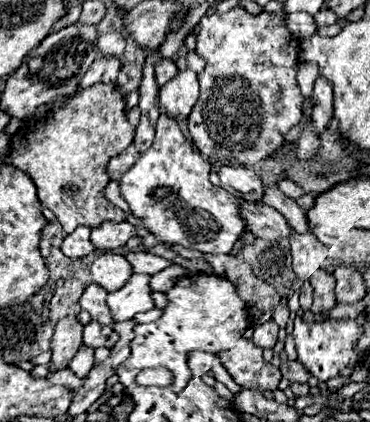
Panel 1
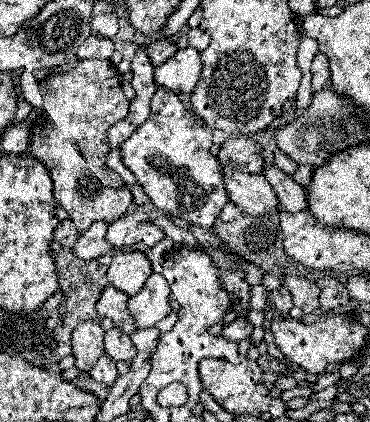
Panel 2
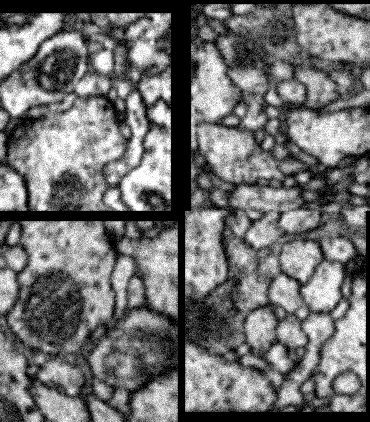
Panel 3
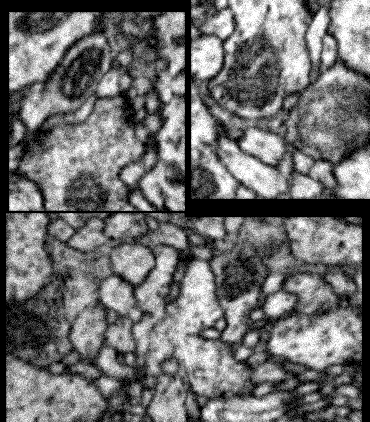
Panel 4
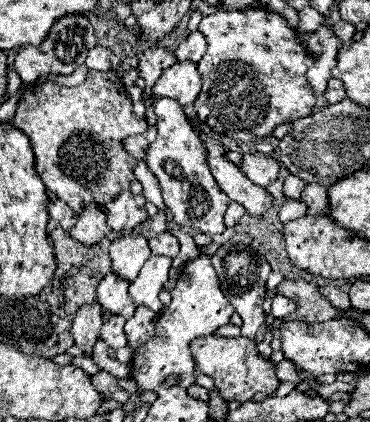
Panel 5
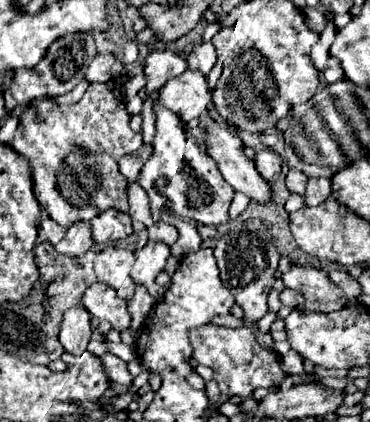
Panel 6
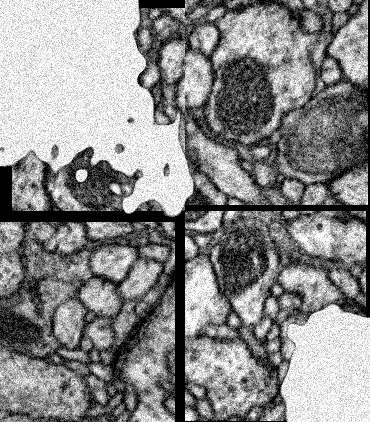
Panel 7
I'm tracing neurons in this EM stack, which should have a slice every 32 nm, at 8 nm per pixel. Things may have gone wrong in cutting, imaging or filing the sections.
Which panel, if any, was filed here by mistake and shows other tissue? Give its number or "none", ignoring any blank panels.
none

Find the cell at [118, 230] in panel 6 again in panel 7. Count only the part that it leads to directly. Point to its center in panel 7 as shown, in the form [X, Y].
[105, 226]

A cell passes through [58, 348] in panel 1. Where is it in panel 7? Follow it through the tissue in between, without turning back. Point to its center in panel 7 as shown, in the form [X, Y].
[69, 324]

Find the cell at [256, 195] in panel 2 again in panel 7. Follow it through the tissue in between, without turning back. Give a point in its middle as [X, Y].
[221, 163]

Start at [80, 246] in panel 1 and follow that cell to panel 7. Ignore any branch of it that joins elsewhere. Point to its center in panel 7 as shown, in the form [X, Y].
[69, 241]

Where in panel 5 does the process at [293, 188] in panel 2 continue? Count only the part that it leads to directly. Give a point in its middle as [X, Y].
[293, 211]

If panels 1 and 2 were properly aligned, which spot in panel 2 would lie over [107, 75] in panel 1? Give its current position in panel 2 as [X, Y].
[101, 54]

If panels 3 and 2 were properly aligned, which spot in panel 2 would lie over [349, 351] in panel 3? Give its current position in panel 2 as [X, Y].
[177, 362]

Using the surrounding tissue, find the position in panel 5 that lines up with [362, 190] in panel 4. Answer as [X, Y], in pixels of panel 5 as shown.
[352, 214]

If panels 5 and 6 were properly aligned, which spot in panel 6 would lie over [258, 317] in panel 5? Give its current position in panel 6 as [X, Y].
[262, 310]

